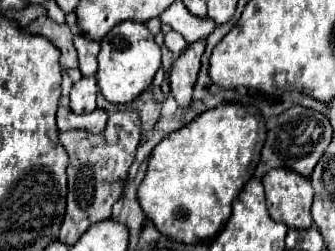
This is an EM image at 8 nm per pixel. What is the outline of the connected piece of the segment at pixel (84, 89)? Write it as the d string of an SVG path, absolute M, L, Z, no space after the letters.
M83 76L79 82L73 84L71 88L71 112L75 114L89 114L93 112L95 106L95 98L97 98L97 80L95 78L87 78Z

